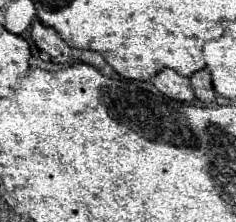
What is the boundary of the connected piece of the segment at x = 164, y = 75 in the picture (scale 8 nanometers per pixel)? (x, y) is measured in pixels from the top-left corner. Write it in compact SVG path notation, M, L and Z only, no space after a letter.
M162 68L156 76L154 76L154 84L158 90L162 90L166 96L176 98L176 100L194 100L196 94L192 90L190 78L178 74L172 68Z

